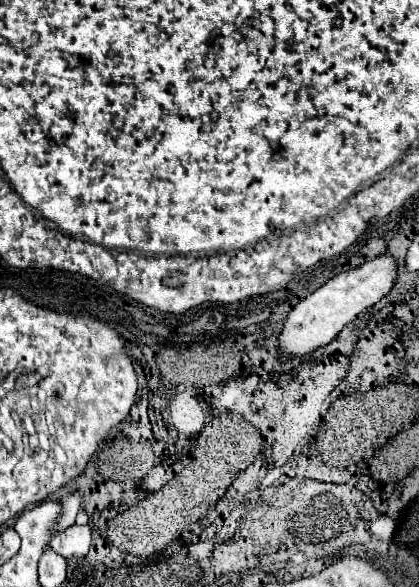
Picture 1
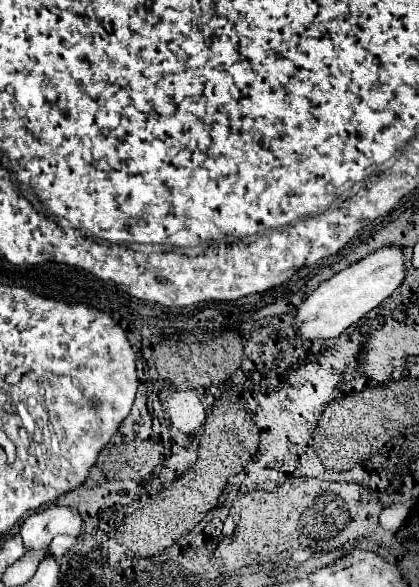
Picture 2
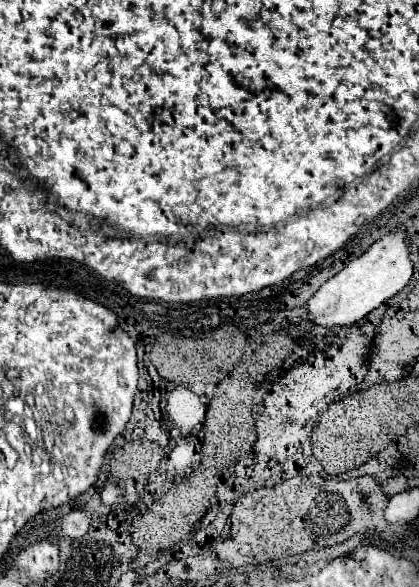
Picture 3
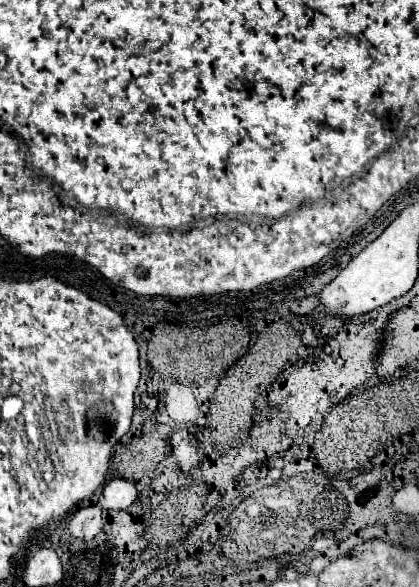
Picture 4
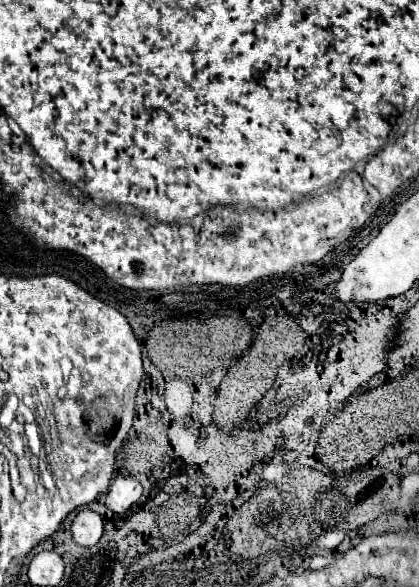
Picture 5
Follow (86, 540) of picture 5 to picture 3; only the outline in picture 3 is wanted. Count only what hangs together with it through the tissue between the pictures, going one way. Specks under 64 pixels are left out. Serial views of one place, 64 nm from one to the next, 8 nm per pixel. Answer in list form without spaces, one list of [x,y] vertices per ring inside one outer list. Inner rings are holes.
[[[72,510],[60,520],[60,530],[68,538],[82,538],[84,534],[88,534],[90,526],[92,526],[92,514],[86,510]]]

